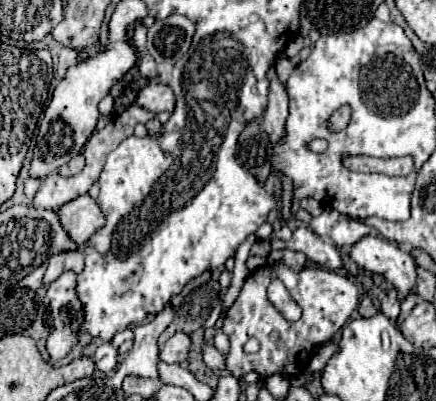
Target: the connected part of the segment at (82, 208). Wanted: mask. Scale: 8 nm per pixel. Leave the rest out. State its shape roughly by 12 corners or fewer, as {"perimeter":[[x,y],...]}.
{"perimeter":[[89,194],[57,210],[63,230],[79,246],[105,224]]}

